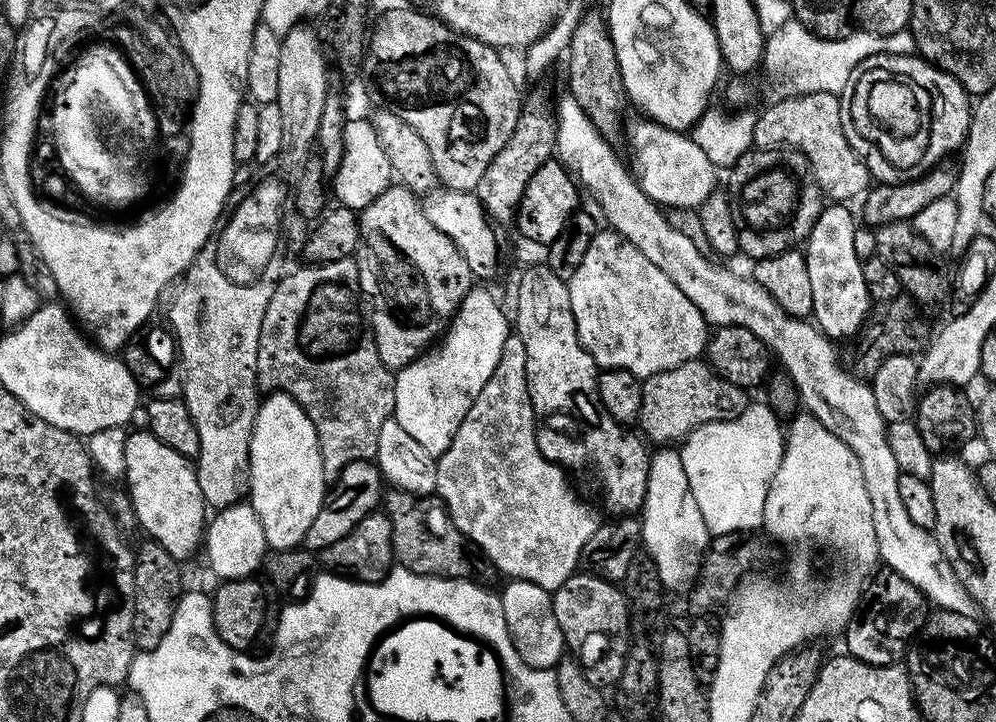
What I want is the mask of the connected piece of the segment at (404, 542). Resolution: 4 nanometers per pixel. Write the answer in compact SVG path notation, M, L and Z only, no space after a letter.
M389 487L382 497L382 511L390 518L392 558L399 567L419 576L475 580L485 586L491 585L492 579L497 579L498 573L492 567L492 561L473 551L468 537L462 534L462 530L458 530L458 526L450 518L443 500L435 495L419 496Z

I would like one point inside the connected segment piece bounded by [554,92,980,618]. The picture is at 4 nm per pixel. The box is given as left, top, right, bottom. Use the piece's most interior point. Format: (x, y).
(844, 404)

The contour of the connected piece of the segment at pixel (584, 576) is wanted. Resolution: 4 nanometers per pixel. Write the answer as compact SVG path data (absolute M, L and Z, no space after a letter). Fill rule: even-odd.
M585 570L577 571L552 593L552 605L554 618L558 618L558 626L564 635L564 643L578 654L581 664L591 666L606 659L611 652L623 653L629 647L628 600L615 583Z

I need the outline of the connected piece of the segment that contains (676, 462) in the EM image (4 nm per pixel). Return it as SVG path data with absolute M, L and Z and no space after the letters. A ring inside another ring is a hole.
M664 446L651 453L646 498L640 516L641 545L655 562L661 583L669 589L691 585L700 572L700 564L712 536L708 532L700 506L689 490L679 449Z

